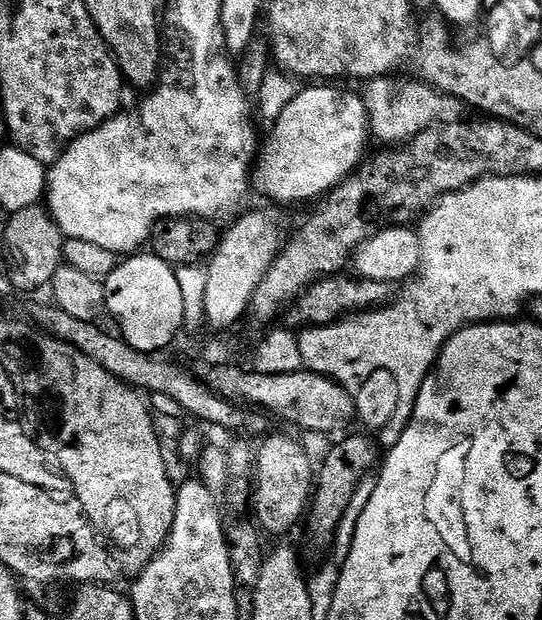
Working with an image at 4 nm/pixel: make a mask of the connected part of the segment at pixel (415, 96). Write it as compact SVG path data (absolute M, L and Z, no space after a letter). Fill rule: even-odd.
M391 77L369 79L362 84L361 94L367 110L369 131L383 142L383 145L402 145L408 143L414 135L420 135L425 128L457 123L464 118L464 104L452 95L436 91L427 83L394 83Z

